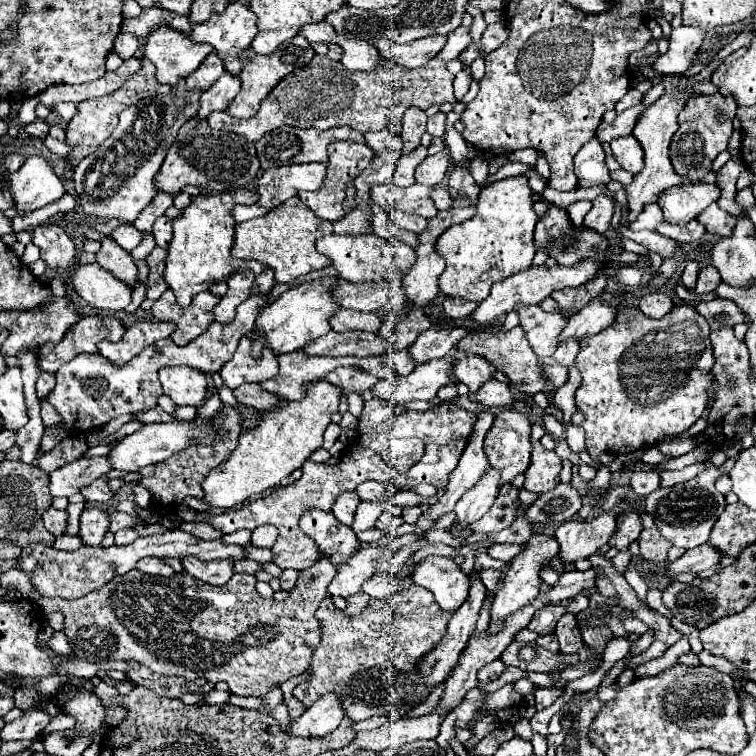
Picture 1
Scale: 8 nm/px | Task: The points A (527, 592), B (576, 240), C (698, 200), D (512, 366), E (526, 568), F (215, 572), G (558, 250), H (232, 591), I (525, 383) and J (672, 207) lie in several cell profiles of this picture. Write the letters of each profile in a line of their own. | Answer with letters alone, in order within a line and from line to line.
A E
B G
C J
D I
F
H

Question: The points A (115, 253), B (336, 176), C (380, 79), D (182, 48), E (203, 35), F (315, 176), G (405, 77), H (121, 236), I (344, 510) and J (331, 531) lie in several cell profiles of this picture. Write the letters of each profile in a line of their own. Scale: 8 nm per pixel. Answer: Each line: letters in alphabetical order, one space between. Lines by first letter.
A
B
C G
D
E
F
H
I
J

